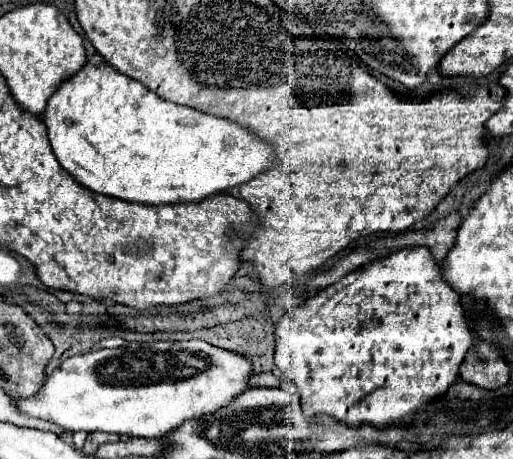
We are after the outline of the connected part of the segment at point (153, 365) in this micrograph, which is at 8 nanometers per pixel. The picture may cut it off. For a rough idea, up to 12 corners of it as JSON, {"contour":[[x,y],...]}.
{"contour":[[206,341],[74,355],[30,417],[158,439],[250,387]]}

